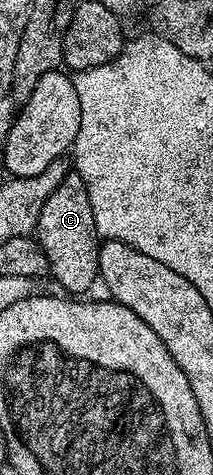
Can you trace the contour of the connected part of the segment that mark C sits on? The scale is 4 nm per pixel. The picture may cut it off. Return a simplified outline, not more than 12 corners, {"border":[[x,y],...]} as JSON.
{"border":[[68,173],[34,234],[68,294],[96,283],[89,189]]}

